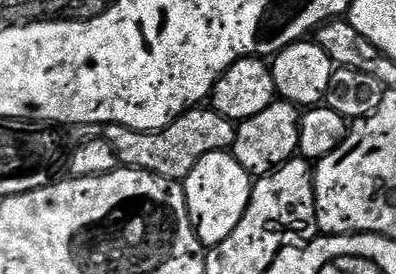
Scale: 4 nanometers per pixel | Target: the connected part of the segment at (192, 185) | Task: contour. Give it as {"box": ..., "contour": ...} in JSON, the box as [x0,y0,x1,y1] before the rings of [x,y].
{"box":[183,151,254,246],"contour":[[[231,151],[206,154],[194,170],[185,176],[183,181],[186,194],[186,206],[190,214],[190,222],[194,226],[201,244],[211,246],[226,242],[234,231],[234,226],[242,222],[242,214],[246,214],[246,206],[250,202],[250,194],[254,177],[233,158]]]}

